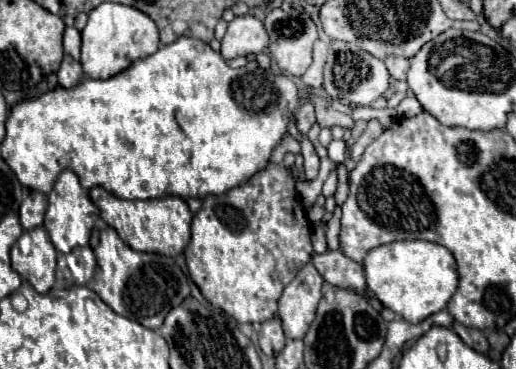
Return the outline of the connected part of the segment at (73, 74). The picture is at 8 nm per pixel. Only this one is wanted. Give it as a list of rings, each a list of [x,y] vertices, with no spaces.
[[[65,55],[63,63],[61,63],[61,69],[57,71],[57,77],[59,77],[59,85],[65,87],[65,89],[71,89],[85,79],[85,75],[81,71],[81,65],[77,65],[77,61],[71,55]]]

